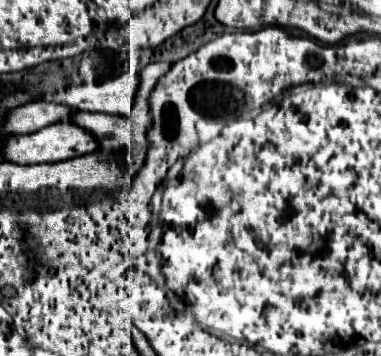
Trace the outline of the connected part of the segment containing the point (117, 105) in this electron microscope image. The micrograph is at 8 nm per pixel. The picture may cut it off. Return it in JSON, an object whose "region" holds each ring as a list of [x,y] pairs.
{"region":[[[127,71],[115,79],[103,83],[83,83],[73,85],[69,91],[61,91],[57,95],[45,97],[47,101],[65,103],[79,111],[99,111],[113,115],[129,115],[139,89],[139,73]]]}

